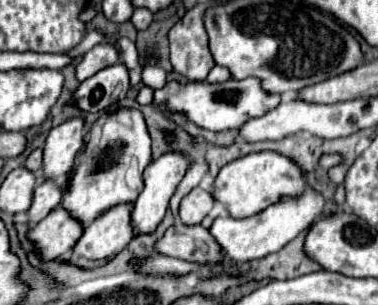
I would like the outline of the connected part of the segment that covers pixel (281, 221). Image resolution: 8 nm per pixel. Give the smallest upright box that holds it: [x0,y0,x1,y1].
[209,189,325,263]

